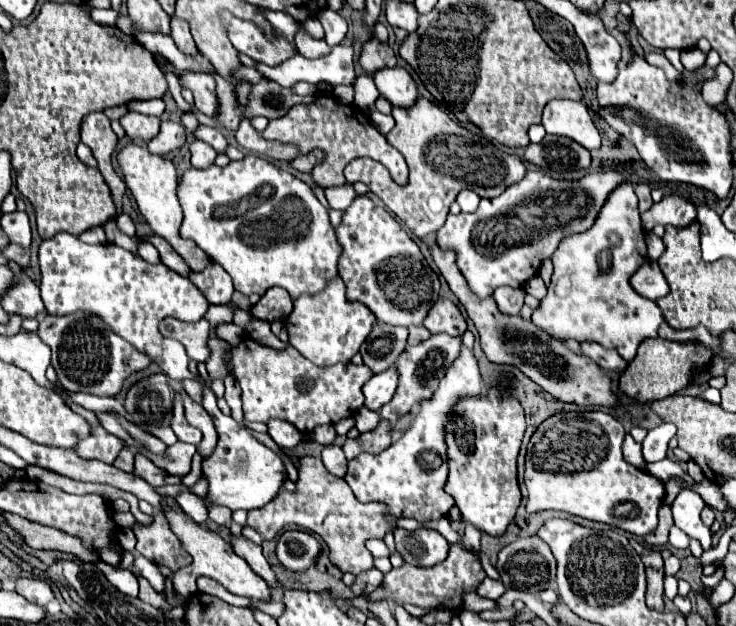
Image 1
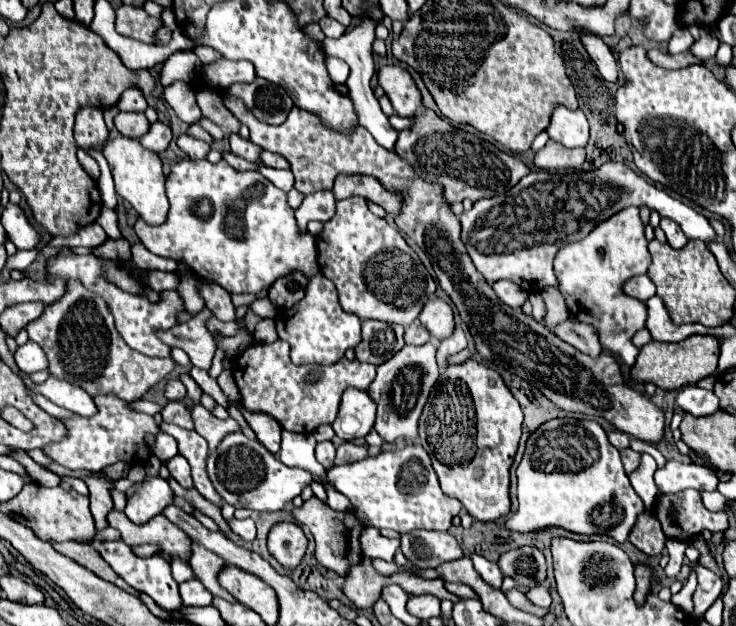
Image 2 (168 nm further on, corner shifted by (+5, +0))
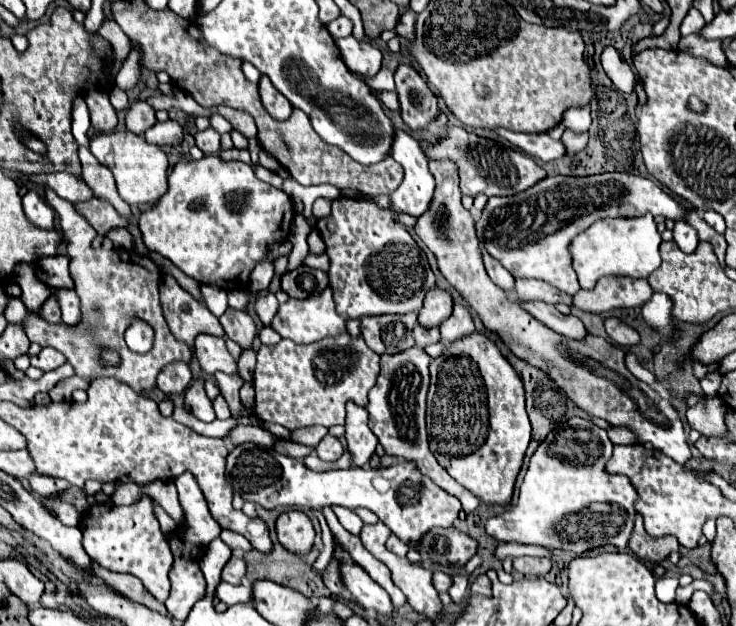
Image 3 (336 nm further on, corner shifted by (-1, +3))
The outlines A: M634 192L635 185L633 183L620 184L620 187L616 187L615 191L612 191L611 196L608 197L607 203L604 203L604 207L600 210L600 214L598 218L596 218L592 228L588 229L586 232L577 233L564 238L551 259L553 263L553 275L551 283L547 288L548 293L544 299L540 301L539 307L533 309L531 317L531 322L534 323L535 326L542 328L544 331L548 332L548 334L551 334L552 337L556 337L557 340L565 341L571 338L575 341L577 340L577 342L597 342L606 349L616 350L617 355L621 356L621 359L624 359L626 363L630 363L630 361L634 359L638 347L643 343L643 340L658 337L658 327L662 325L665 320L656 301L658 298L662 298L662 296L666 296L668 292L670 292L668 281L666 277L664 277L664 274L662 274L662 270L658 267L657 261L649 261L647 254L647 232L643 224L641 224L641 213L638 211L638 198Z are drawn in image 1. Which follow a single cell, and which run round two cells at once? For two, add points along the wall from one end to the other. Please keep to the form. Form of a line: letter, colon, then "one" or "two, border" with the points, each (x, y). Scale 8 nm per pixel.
A: two, border (648, 261), (628, 279), (629, 283), (641, 295), (655, 301)

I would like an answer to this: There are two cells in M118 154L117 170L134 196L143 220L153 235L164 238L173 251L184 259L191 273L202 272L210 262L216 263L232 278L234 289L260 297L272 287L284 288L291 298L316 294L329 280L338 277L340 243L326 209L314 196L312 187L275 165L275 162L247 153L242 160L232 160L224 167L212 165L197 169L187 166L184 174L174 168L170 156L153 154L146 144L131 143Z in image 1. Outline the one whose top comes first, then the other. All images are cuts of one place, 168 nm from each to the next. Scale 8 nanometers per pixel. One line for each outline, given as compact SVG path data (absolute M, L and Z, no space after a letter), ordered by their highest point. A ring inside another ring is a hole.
M131 143L124 146L118 154L117 170L120 172L127 189L134 196L139 212L143 220L152 230L153 235L164 238L173 251L184 259L191 273L202 272L206 265L211 262L208 255L204 253L193 240L185 240L180 237L180 225L183 220L183 210L179 204L177 189L179 181L179 170L176 174L174 164L170 162L170 156L164 157L153 154L148 150L146 144Z
M247 153L246 157L242 160L232 160L228 165L224 167L218 167L212 165L208 168L197 169L187 166L184 174L180 172L178 181L177 196L179 204L183 210L182 225L180 225L180 237L185 240L193 240L193 243L197 244L201 250L208 255L208 259L211 262L216 263L225 270L225 272L232 278L234 289L244 294L244 296L250 296L250 294L258 294L260 297L266 294L266 291L272 287L284 288L288 292L291 298L296 299L304 294L316 294L320 292L320 289L324 289L329 280L338 277L338 259L341 254L340 243L336 238L335 226L332 226L328 216L328 209L326 209L320 201L314 196L312 187L302 182L302 180L296 178L282 170L275 165L275 162L260 157L253 153Z

